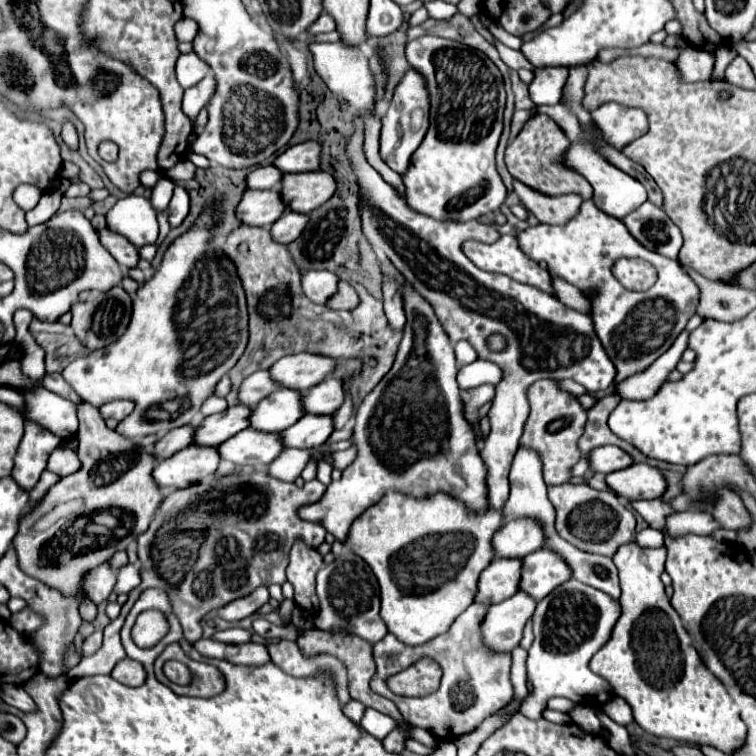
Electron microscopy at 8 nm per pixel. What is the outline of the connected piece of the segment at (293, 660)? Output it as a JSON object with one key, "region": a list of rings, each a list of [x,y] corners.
{"region":[[[268,641],[266,643],[270,659],[288,675],[292,677],[312,677],[314,673],[330,669],[334,673],[336,689],[338,689],[338,699],[342,705],[346,705],[352,697],[348,693],[348,679],[346,679],[346,665],[330,655],[330,653],[320,653],[314,657],[304,657],[302,651],[298,649],[296,641]]]}

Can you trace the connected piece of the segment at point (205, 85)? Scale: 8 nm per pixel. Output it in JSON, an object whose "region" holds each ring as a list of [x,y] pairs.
{"region":[[[206,75],[204,81],[200,81],[198,85],[186,89],[184,93],[184,113],[190,117],[192,125],[194,125],[194,133],[198,133],[196,129],[196,117],[200,113],[200,109],[212,99],[212,95],[216,93],[216,79],[210,75]]]}

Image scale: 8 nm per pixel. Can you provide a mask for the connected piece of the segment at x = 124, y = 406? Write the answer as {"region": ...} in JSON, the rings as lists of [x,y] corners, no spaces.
{"region":[[[118,399],[118,401],[110,401],[106,405],[102,405],[102,417],[114,417],[118,421],[122,421],[124,417],[128,417],[134,409],[134,403],[128,399]]]}

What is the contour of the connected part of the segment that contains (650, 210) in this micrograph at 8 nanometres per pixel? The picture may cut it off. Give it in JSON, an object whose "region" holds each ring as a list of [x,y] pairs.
{"region":[[[646,201],[638,211],[632,211],[622,219],[630,235],[646,249],[670,259],[678,259],[682,247],[682,235],[672,219],[654,203]]]}

